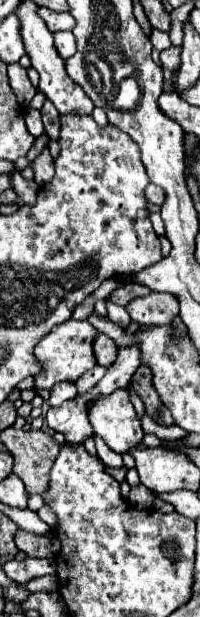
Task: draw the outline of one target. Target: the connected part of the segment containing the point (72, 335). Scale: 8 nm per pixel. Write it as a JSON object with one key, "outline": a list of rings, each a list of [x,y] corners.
{"outline":[[[66,320],[58,326],[54,326],[50,330],[50,334],[46,334],[34,348],[34,358],[40,362],[42,372],[38,372],[34,376],[34,388],[40,390],[52,390],[54,384],[62,382],[62,380],[70,380],[76,382],[84,372],[88,372],[90,368],[96,366],[96,358],[92,352],[92,342],[96,338],[96,330],[94,326],[90,326],[90,322],[86,320]]]}

